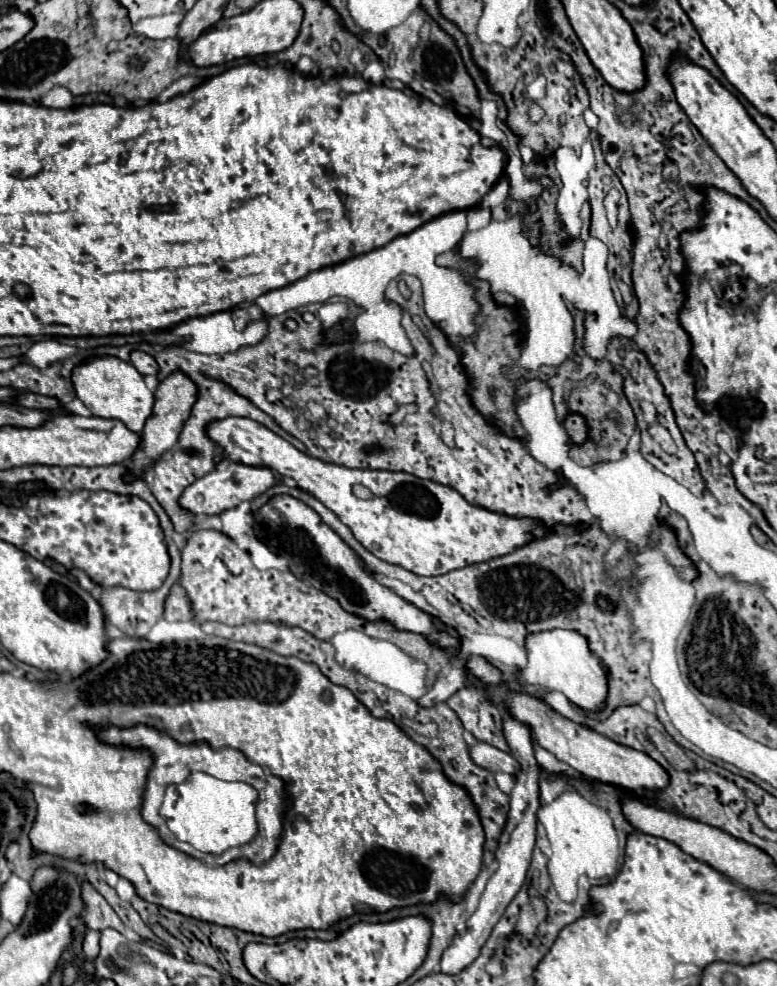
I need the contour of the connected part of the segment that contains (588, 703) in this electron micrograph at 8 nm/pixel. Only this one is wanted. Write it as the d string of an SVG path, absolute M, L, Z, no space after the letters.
M543 630L533 632L525 638L525 650L529 656L529 662L525 668L519 670L519 680L515 682L517 690L531 694L535 698L543 698L545 688L553 688L569 698L575 706L599 712L605 708L607 692L609 692L609 670L601 664L599 656L591 652L589 640L583 634L577 634L577 630Z

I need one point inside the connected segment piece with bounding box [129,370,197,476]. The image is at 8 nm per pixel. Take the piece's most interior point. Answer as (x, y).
(175, 396)

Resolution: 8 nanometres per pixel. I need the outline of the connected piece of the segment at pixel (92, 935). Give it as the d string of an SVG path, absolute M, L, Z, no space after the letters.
M87 930L85 934L85 942L83 942L83 954L89 962L95 962L97 958L97 950L99 950L99 938L101 932L99 930Z

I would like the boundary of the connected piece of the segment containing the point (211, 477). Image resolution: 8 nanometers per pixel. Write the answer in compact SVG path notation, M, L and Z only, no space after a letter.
M231 462L223 470L213 470L203 478L199 478L197 482L193 482L183 492L179 502L183 508L191 510L193 514L219 514L223 510L235 508L245 500L253 500L255 496L267 492L275 482L279 482L279 478L273 474L273 470L265 466L245 466L241 462Z

